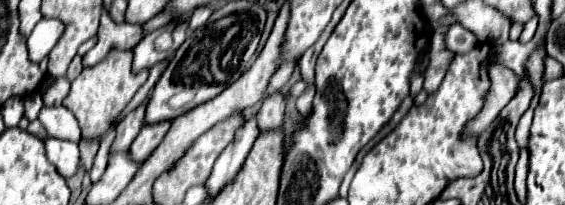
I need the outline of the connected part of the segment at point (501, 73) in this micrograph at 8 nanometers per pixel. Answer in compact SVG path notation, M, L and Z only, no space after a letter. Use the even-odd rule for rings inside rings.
M500 63L490 65L490 81L492 81L492 87L490 87L486 105L476 115L476 119L468 125L468 131L472 135L480 135L500 115L500 111L512 101L512 97L516 97L518 79L514 71L508 71L508 67Z

